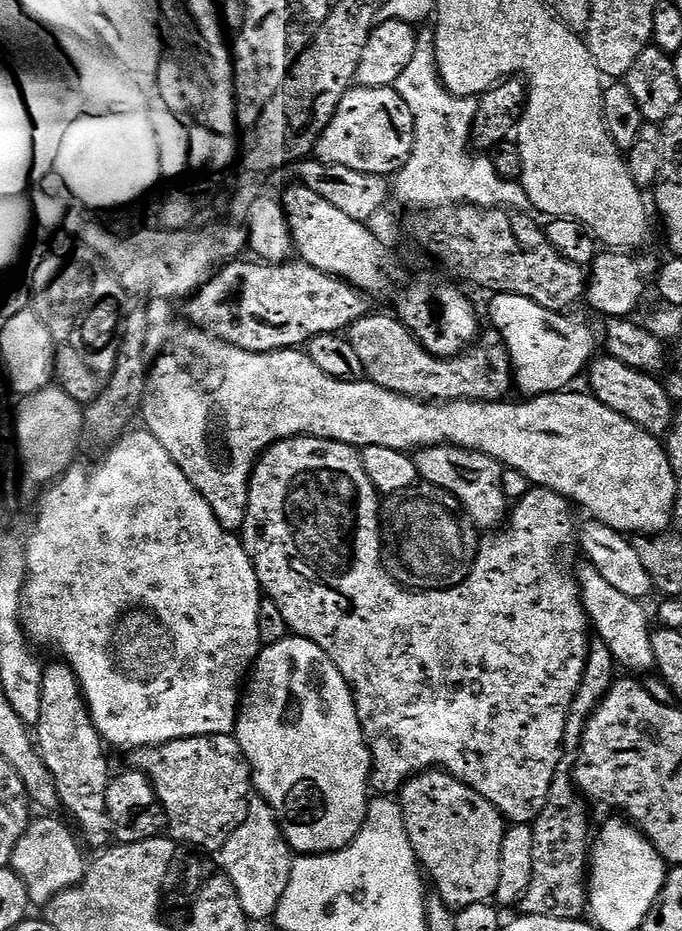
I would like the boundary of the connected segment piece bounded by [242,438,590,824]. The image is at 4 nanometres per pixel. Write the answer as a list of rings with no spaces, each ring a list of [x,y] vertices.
[[[297,438],[295,440],[281,441],[280,444],[271,448],[262,456],[250,477],[250,485],[248,488],[248,516],[244,519],[244,527],[242,529],[242,539],[244,541],[244,549],[248,551],[248,556],[252,559],[254,570],[260,579],[260,587],[263,595],[268,596],[276,603],[276,608],[280,611],[280,616],[289,624],[291,631],[297,636],[303,636],[305,640],[314,642],[328,657],[334,662],[334,666],[338,666],[338,670],[346,678],[346,682],[352,688],[352,697],[356,699],[356,709],[358,710],[358,718],[360,725],[364,731],[364,739],[368,742],[368,751],[372,754],[372,775],[370,784],[373,789],[376,788],[381,797],[392,798],[403,789],[406,781],[422,772],[429,770],[443,770],[449,775],[461,780],[466,786],[470,786],[478,794],[482,794],[482,798],[486,798],[486,802],[490,802],[499,810],[505,821],[512,824],[532,824],[536,817],[540,815],[541,810],[546,806],[548,795],[550,794],[550,786],[554,782],[556,773],[561,767],[560,764],[560,748],[565,747],[564,731],[568,725],[568,715],[572,713],[572,703],[580,689],[580,683],[584,677],[584,672],[588,669],[588,653],[590,651],[590,639],[588,640],[588,632],[590,636],[590,621],[588,615],[584,613],[584,604],[580,601],[580,587],[571,575],[568,576],[560,569],[560,547],[567,542],[568,539],[575,537],[578,532],[578,523],[576,524],[576,516],[574,513],[574,505],[562,494],[558,494],[549,488],[533,487],[520,500],[515,501],[514,507],[511,509],[510,515],[506,521],[506,526],[499,530],[493,531],[491,534],[479,541],[478,551],[476,553],[476,567],[473,572],[468,575],[468,581],[465,584],[459,584],[456,588],[447,588],[444,592],[413,592],[406,588],[401,588],[396,583],[392,573],[386,567],[386,553],[384,551],[384,542],[382,539],[382,497],[376,491],[376,487],[370,482],[370,478],[366,478],[366,470],[362,466],[362,458],[360,452],[353,448],[351,444],[339,444],[333,440],[318,440],[315,438]]]

